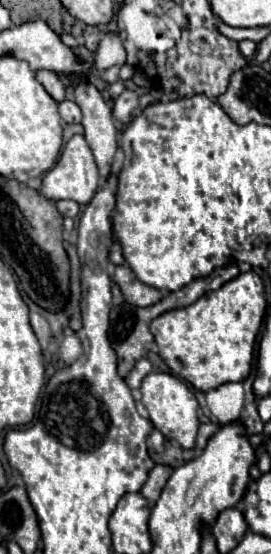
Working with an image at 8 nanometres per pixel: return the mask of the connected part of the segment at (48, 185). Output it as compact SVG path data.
M73 136L57 164L43 176L43 184L41 184L41 194L53 202L59 202L59 200L73 200L77 204L89 204L89 200L95 196L97 188L101 188L101 178L99 178L99 172L97 172L97 166L95 166L95 160L93 160L93 154L85 142L83 136Z

